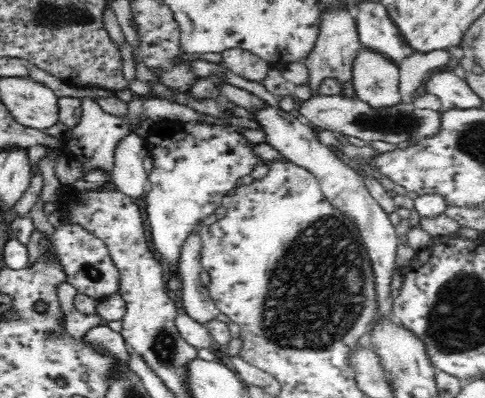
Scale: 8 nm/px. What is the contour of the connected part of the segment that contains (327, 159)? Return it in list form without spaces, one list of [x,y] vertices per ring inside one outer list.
[[[266,105],[258,111],[252,111],[255,120],[259,123],[262,131],[266,133],[267,143],[276,147],[281,159],[289,160],[305,171],[310,172],[317,181],[325,200],[340,211],[344,216],[350,218],[358,228],[360,239],[370,256],[376,280],[376,293],[379,294],[378,316],[388,316],[391,309],[392,296],[392,272],[395,269],[395,257],[398,245],[401,243],[396,228],[390,222],[389,213],[381,208],[376,199],[368,191],[363,182],[363,177],[358,171],[340,160],[334,152],[323,145],[314,132],[310,130],[308,123],[302,118],[294,118],[281,108],[274,108]]]

